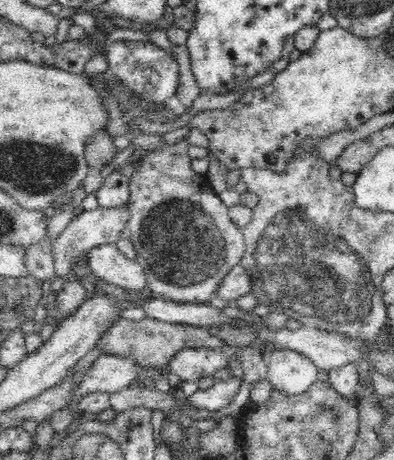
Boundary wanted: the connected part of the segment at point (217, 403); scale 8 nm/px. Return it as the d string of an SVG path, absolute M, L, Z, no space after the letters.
M236 371L228 380L215 381L208 389L198 389L186 403L195 410L216 412L228 405L238 393L241 375Z

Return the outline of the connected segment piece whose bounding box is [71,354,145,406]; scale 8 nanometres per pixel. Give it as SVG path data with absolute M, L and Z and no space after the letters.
M100 354L84 376L84 382L76 386L72 394L72 405L87 392L106 391L110 394L117 390L134 386L145 368L131 358L123 356Z

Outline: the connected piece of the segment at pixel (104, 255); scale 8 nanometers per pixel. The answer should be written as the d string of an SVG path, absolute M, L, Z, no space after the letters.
M117 243L91 248L87 252L87 265L101 283L114 284L130 293L151 296L143 268L137 261L122 254Z

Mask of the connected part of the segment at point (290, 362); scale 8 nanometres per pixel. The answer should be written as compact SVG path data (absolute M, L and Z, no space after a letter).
M274 349L269 358L267 379L274 389L298 394L318 382L318 373L321 369L304 353Z

